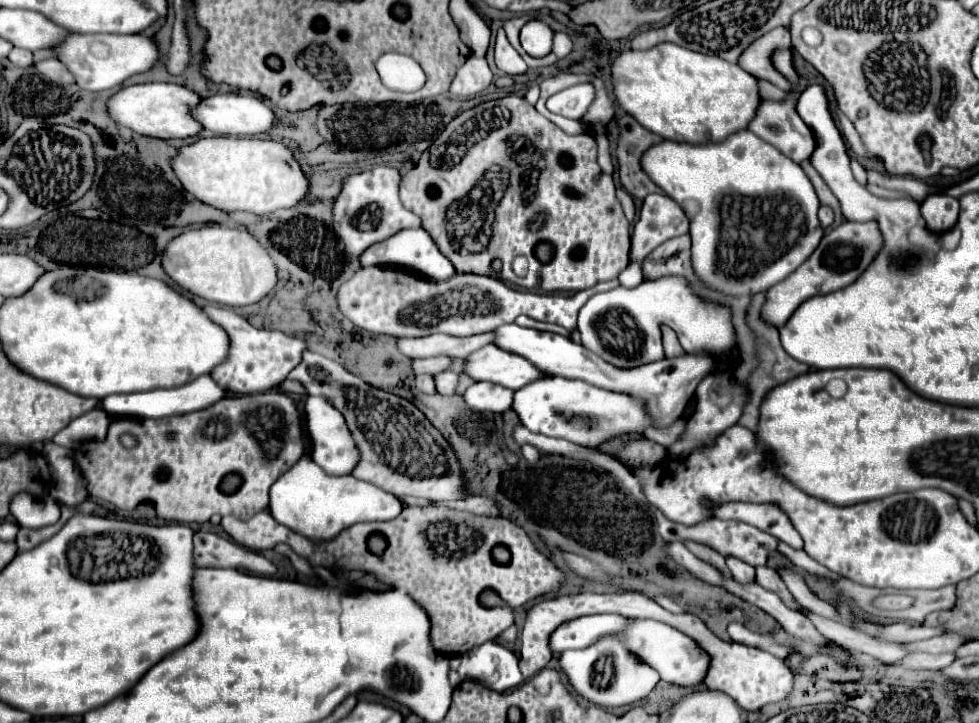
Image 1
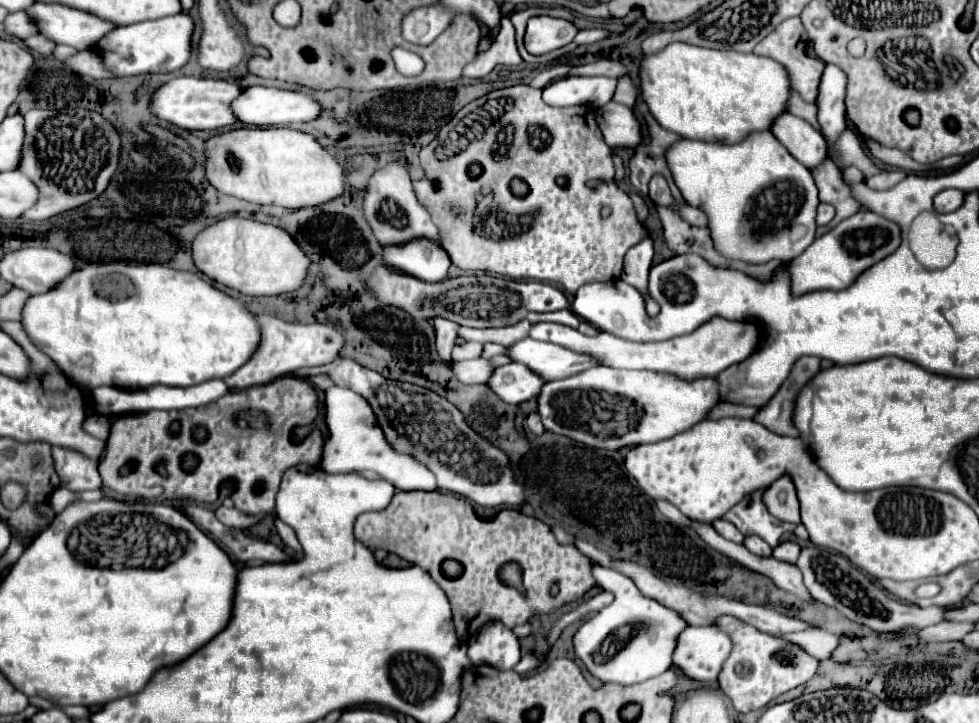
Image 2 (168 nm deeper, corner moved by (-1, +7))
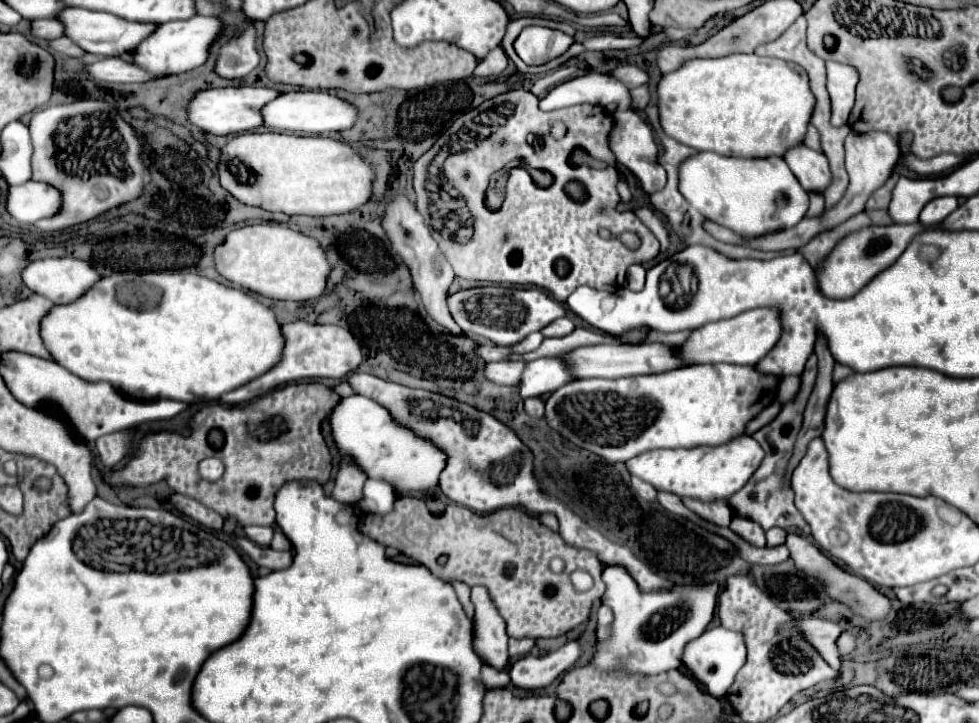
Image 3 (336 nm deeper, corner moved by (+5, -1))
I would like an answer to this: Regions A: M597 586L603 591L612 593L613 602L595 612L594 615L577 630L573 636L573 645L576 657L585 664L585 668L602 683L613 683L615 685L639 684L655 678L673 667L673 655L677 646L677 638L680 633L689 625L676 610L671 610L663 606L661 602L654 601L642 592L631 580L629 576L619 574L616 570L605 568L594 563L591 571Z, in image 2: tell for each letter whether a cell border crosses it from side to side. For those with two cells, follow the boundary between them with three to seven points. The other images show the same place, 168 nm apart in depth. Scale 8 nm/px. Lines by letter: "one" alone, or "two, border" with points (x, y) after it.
A: one

